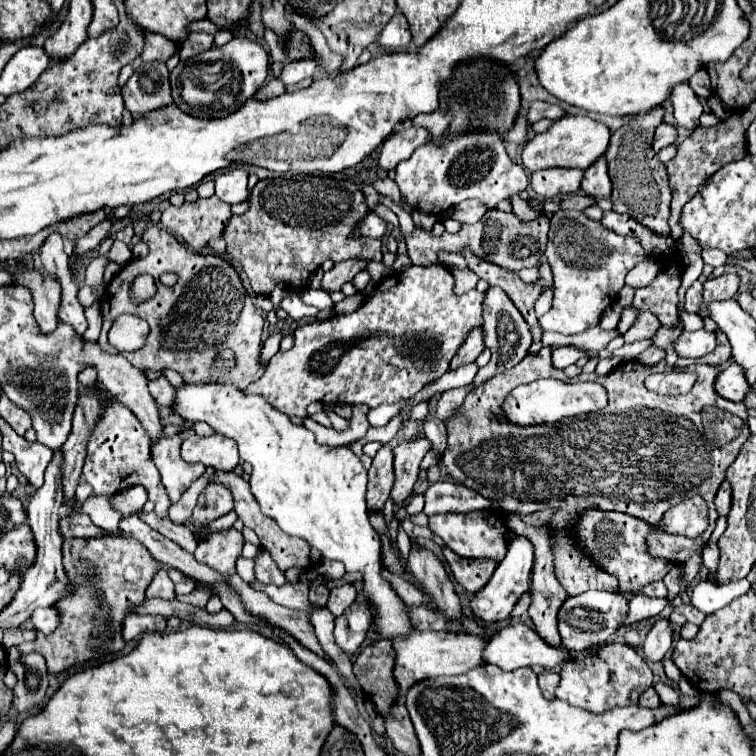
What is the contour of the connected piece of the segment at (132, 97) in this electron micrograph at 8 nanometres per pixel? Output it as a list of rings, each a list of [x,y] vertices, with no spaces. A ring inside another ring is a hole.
[[[164,61],[140,63],[128,83],[122,87],[126,109],[132,115],[144,115],[152,109],[160,109],[172,103],[168,69]]]

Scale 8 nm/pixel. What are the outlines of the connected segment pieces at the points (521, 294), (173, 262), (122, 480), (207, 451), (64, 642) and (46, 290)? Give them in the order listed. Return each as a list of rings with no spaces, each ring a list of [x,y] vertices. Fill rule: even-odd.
[[[462,249],[462,257],[466,259],[468,267],[480,277],[486,279],[490,285],[500,287],[516,305],[518,311],[522,313],[522,317],[528,321],[534,341],[540,341],[542,337],[542,327],[534,315],[534,303],[540,297],[544,287],[552,287],[552,273],[550,273],[550,265],[544,261],[540,265],[540,281],[534,285],[524,283],[514,271],[502,269],[490,261],[482,261],[480,257],[474,257],[474,253],[470,253],[468,249]]]
[[[148,227],[142,235],[148,245],[148,255],[142,259],[130,259],[108,283],[104,297],[100,299],[102,311],[102,333],[100,347],[106,353],[120,353],[108,343],[108,329],[114,319],[122,313],[134,313],[150,325],[148,345],[136,353],[126,353],[126,359],[140,369],[160,371],[170,367],[182,375],[184,381],[230,381],[240,389],[258,381],[266,369],[260,361],[262,349],[262,325],[264,319],[256,311],[252,297],[246,293],[236,269],[218,255],[200,255],[180,243],[164,227]],[[162,273],[176,273],[178,281],[174,287],[160,285],[158,277]],[[138,275],[152,275],[156,281],[156,295],[144,303],[132,303],[130,285]],[[232,349],[236,365],[230,371],[216,369],[214,361],[224,351]]]
[[[114,397],[106,399],[106,403],[102,405],[102,417],[98,417],[98,421],[94,423],[90,441],[86,445],[86,461],[82,475],[94,487],[94,495],[102,497],[112,497],[114,493],[120,493],[140,483],[146,487],[148,497],[156,503],[156,515],[168,517],[170,499],[160,483],[158,469],[150,459],[150,437],[140,425],[140,421],[134,417],[134,413]]]
[[[190,435],[182,443],[182,459],[190,463],[202,463],[204,467],[214,467],[220,471],[234,471],[238,465],[236,441],[224,435]]]
[[[98,537],[88,541],[64,539],[62,555],[66,573],[70,581],[76,583],[74,593],[56,603],[58,611],[62,613],[62,623],[52,635],[38,631],[36,641],[22,647],[22,653],[40,651],[52,675],[74,665],[100,665],[118,655],[118,651],[126,645],[122,639],[122,621],[134,605],[142,603],[158,567],[166,569],[174,583],[186,579],[182,573],[158,563],[140,541],[124,537]]]
[[[14,269],[14,285],[26,285],[34,299],[34,317],[42,333],[52,333],[58,327],[58,305],[60,305],[60,285],[54,277],[46,277],[32,269]]]

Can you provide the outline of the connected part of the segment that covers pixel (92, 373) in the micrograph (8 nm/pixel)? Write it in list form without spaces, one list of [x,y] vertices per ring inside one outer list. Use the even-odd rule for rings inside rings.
[[[90,367],[90,369],[84,369],[80,375],[78,375],[78,381],[88,387],[88,389],[94,389],[94,387],[100,387],[98,381],[96,381],[96,369]]]

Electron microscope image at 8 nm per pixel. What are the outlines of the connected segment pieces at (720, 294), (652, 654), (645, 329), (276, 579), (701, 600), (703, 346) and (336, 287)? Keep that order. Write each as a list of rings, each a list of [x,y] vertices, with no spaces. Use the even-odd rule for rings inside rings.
[[[724,273],[712,281],[706,281],[704,283],[704,295],[702,295],[702,303],[700,303],[700,309],[698,309],[698,315],[702,319],[710,317],[710,313],[706,313],[706,305],[710,301],[726,301],[726,299],[732,299],[736,293],[738,293],[738,275],[736,273]]]
[[[658,619],[644,639],[644,645],[642,645],[644,657],[648,661],[662,661],[662,657],[668,653],[672,645],[672,633],[674,629],[670,625],[670,619]]]
[[[640,313],[636,317],[636,321],[632,323],[632,327],[624,333],[624,339],[626,339],[626,343],[640,341],[640,339],[650,339],[656,333],[658,327],[660,327],[660,321],[652,313]]]
[[[258,549],[256,557],[256,567],[254,567],[254,573],[256,573],[256,579],[262,581],[262,583],[274,583],[274,585],[284,585],[286,583],[286,577],[284,573],[276,567],[276,563],[272,561],[270,553],[266,549]]]
[[[746,579],[728,583],[728,585],[712,585],[706,581],[696,583],[696,587],[690,593],[690,605],[700,609],[702,613],[710,615],[722,607],[726,607],[732,599],[744,595],[750,589],[750,583]]]
[[[706,329],[700,331],[684,331],[680,339],[676,341],[676,353],[678,357],[698,359],[710,353],[716,347],[716,333],[710,333]]]
[[[350,259],[350,261],[334,263],[334,267],[324,273],[322,289],[326,289],[326,291],[340,291],[340,285],[350,283],[356,273],[366,269],[368,263],[370,261],[362,261],[362,259]]]

